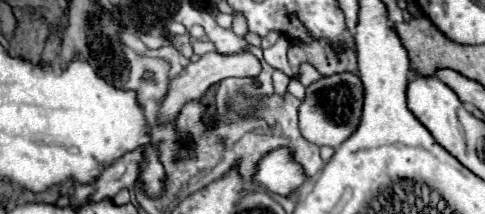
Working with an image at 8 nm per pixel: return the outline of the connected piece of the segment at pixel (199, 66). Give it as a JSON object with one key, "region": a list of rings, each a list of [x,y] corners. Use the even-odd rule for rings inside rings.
{"region":[[[208,52],[198,62],[190,62],[190,66],[180,76],[174,78],[170,94],[160,108],[160,118],[162,120],[172,120],[178,114],[178,110],[182,108],[182,104],[186,104],[188,100],[194,100],[194,98],[202,98],[212,84],[216,84],[216,82],[220,82],[228,76],[256,76],[258,72],[260,72],[260,64],[248,52],[240,54],[240,56],[220,56],[216,52]]]}

